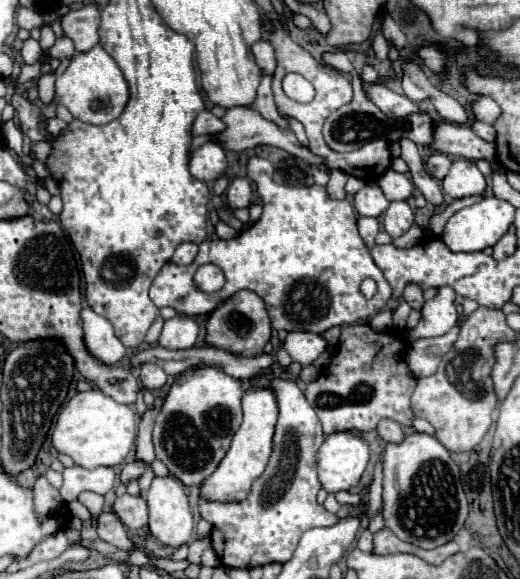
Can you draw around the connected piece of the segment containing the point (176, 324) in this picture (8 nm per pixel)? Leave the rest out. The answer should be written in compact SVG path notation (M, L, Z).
M177 314L171 320L165 320L163 332L159 336L159 344L163 348L181 350L181 348L193 348L197 342L197 324L185 314Z

